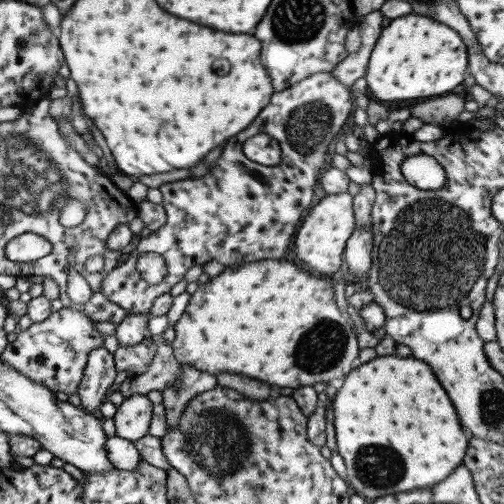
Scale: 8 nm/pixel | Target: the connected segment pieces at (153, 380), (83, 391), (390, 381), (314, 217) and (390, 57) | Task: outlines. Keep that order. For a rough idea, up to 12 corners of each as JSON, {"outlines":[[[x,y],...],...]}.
{"outlines":[[[157,336],[149,368],[121,384],[121,394],[171,388],[180,375],[170,346]],[[105,347],[87,355],[77,386],[81,408],[92,414],[107,400],[116,376]],[[377,356],[332,404],[346,483],[433,486],[465,454],[421,360]],[[325,195],[294,233],[295,256],[331,276],[354,231],[352,197]],[[415,13],[391,20],[368,58],[379,100],[453,90],[466,46]]]}

